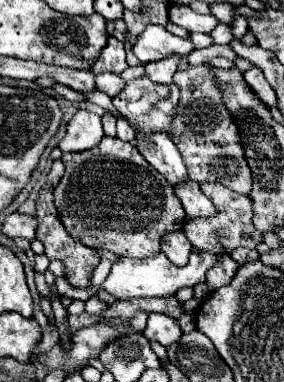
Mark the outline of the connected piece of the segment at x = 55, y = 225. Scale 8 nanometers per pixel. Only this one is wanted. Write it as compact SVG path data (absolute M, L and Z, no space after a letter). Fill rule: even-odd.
M55 160L55 162L53 162L53 168L51 168L51 172L49 172L49 176L47 176L47 184L45 184L45 188L39 192L39 198L37 198L37 220L39 220L37 240L43 242L45 254L49 256L49 260L61 260L61 262L63 262L63 266L65 266L65 278L67 278L67 282L69 282L71 286L75 286L75 288L87 288L93 270L95 270L97 264L101 262L101 256L99 256L95 250L91 250L91 248L79 244L77 240L73 240L73 238L67 234L65 226L61 224L61 220L59 220L59 216L57 216L57 210L55 210L55 204L53 204L53 188L55 188L55 184L59 184L59 180L61 180L61 176L63 176L63 170L65 170L63 162L61 162L61 160Z

